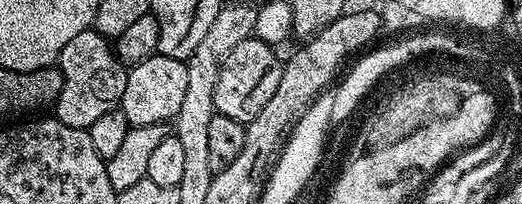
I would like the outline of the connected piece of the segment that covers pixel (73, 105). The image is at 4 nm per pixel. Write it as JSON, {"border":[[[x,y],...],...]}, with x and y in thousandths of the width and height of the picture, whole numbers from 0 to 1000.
{"border":[[[182,147],[151,157],[119,225],[111,328],[119,382],[119,461],[103,515],[105,583],[126,618],[167,637],[195,559],[224,544],[234,441],[241,441],[245,333],[222,279],[209,181]]]}

